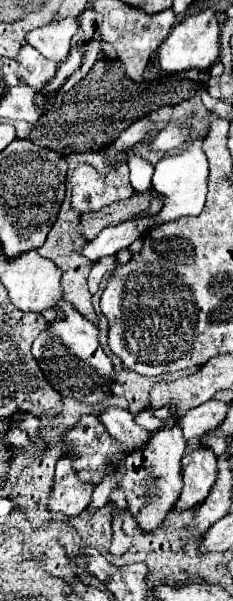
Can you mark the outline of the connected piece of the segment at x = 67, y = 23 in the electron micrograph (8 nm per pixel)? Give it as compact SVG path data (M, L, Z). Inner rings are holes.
M66 18L60 22L50 22L36 30L30 30L26 34L26 42L34 46L42 56L54 62L62 62L70 52L70 40L72 40L72 34L76 34L76 30L78 30L78 20Z

